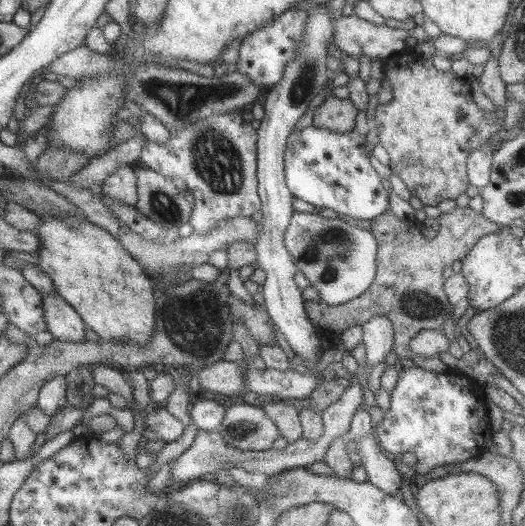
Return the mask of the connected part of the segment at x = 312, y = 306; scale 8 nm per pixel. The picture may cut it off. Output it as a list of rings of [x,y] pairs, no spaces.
[[[389,206],[383,214],[368,220],[371,235],[377,241],[375,256],[375,278],[367,290],[355,299],[336,306],[324,304],[318,299],[304,300],[307,318],[317,330],[327,330],[340,335],[353,325],[363,325],[373,316],[387,316],[392,323],[394,343],[392,348],[396,361],[410,359],[414,365],[426,372],[442,373],[448,367],[448,359],[440,356],[417,356],[408,350],[408,343],[423,330],[441,331],[441,325],[452,312],[445,291],[441,272],[445,266],[452,266],[453,261],[461,260],[469,249],[485,234],[501,232],[503,229],[469,207],[457,207],[441,214],[437,220],[440,224],[438,234],[433,238],[425,237],[425,231],[416,228],[413,218],[401,219],[395,216]]]

